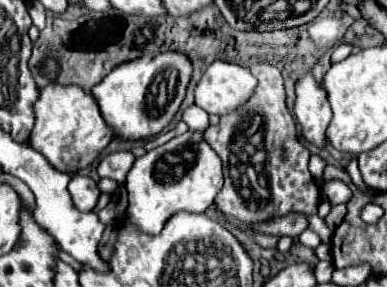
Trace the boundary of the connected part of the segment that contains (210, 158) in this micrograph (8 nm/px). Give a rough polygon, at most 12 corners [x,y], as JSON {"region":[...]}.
{"region":[[188,131],[134,161],[126,221],[158,235],[204,213],[220,157]]}

